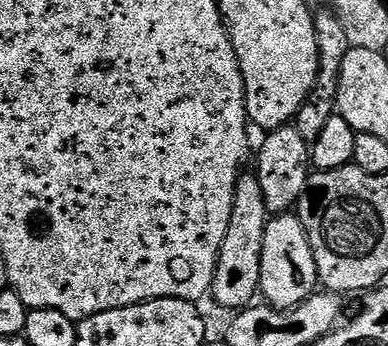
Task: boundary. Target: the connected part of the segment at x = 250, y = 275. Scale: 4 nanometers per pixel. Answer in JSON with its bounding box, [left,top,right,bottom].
[211,174,270,309]

